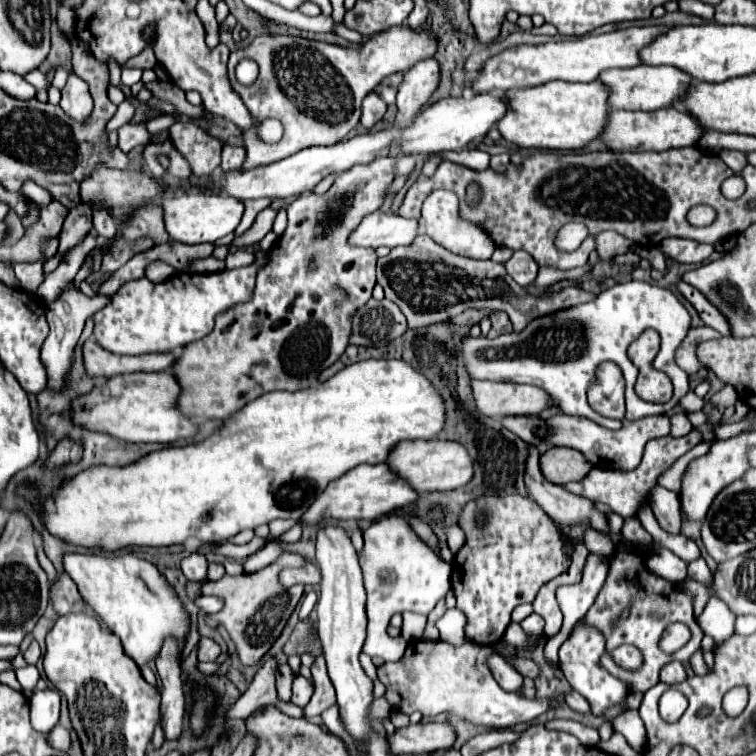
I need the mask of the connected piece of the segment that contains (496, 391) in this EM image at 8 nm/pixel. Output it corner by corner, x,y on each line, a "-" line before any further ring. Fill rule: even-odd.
470,381
476,407
486,417
536,415
548,407
552,397
540,387
496,381

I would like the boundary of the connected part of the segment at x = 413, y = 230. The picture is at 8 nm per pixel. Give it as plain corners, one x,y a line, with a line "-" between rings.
376,211
360,221
358,229
350,233
348,241
354,247
396,247
410,245
414,237
420,233
420,223
412,219
404,219
396,213

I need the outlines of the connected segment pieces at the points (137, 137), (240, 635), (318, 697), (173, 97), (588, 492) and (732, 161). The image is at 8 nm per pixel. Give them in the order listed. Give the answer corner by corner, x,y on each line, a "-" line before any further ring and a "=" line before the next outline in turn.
126,123
118,129
118,147
128,153
138,145
146,145
150,141
150,133
146,123
=
282,553
282,557
278,557
274,565
268,565
266,569
260,569
256,573
240,575
240,577
226,575
218,581
208,581
202,585
204,595
218,595
226,601
226,605
220,613
206,615
206,623
212,627
222,623
226,627
232,641
236,643
240,661
244,665
256,665
268,653
268,649
282,633
288,617
292,615
294,607
298,605
298,601
304,593
304,585
284,589
278,583
278,573
282,571
282,567
296,567
296,565
304,565
304,563
306,563
306,559
298,553
=
322,655
316,657
314,665
312,665
312,679
314,679
314,695
310,699
310,703
304,707
304,717
306,719
316,719
320,717
320,713
332,705
336,705
336,691
334,685
328,677
326,671
326,661
=
152,81
144,85
146,89
152,91
152,97
170,103
178,115
190,117
190,119
204,119
204,109
202,107
194,107
186,101
186,93
174,85
174,83
164,83
164,81
=
692,429
686,437
666,435
666,437
648,441
646,447
644,447
642,463
636,469
624,473
624,471
614,471
614,469
598,469
598,467
592,467
592,471
584,477
584,481
568,483
566,489
572,491
572,493
576,493
576,495
582,495
586,499
606,503
614,513
618,513
622,517
632,517
632,515
638,513
640,503
648,499
648,491
656,485
656,477
662,471
666,471
678,457
682,457
686,451
690,451
694,445
698,445
700,441
702,441
702,437
700,437
700,433
696,429
=
724,149
724,151
720,151
718,153
720,157
722,157
722,161
734,171
734,173
738,173
740,169
744,169
746,165
748,165
748,159
746,159
746,155
744,153
740,153
740,151
730,151
730,149

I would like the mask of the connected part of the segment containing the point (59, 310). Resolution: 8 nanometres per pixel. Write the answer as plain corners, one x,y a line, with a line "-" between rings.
70,283
66,287
66,293
62,293
62,297
58,297
58,301
52,301
48,305
46,317
48,317
48,325
50,325
50,335
42,347
42,361
46,365
48,371
48,385
52,389
62,389
64,387
64,377
70,369
70,361
72,361
72,353
74,347
80,339
80,333
84,329
84,321
88,317
92,317
98,309
102,309
110,299
108,297
86,297
82,291
78,291
74,287
74,283

